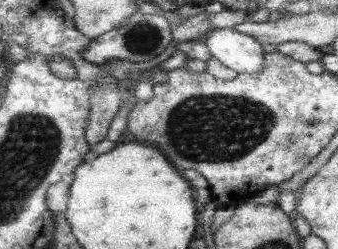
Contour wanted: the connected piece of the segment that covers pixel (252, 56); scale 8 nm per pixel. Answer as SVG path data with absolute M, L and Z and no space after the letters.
M218 28L207 35L212 57L239 73L259 73L265 67L264 46L253 36L233 28Z

